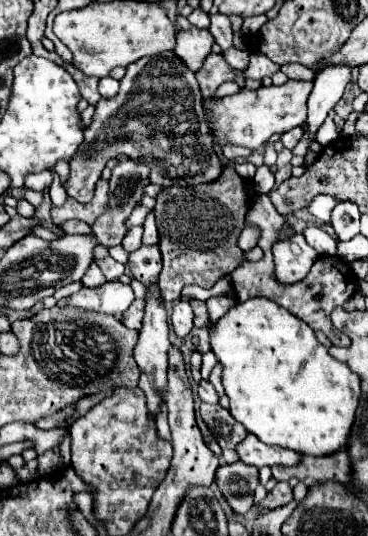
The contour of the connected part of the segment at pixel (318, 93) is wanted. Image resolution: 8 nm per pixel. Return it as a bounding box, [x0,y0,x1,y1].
[305,66,351,154]

